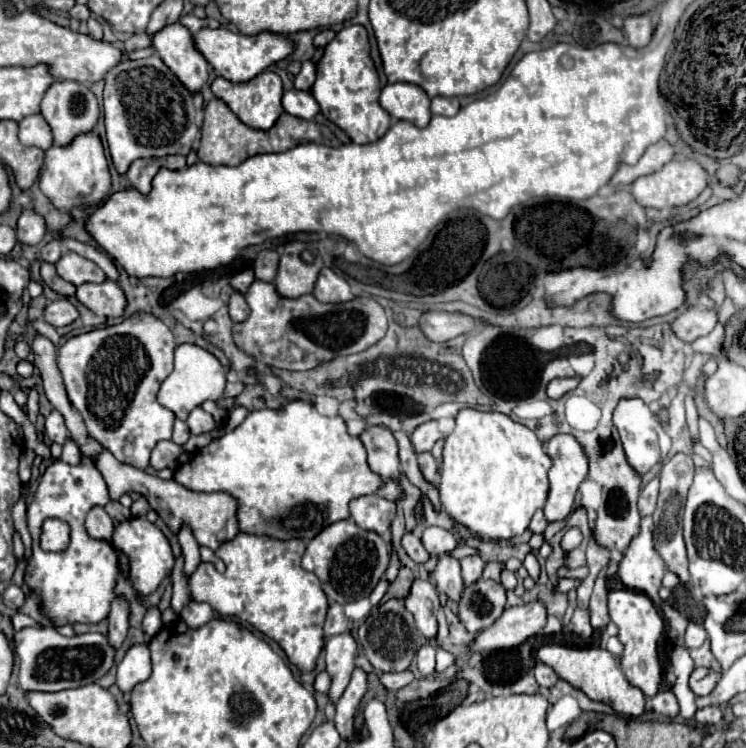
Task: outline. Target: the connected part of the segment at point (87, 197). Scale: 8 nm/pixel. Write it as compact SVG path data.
M83 133L73 139L67 147L53 145L45 153L43 173L39 177L39 187L47 195L47 199L53 203L55 209L63 213L71 211L85 211L89 207L97 207L111 189L111 175L107 157L101 145L101 139L97 133Z

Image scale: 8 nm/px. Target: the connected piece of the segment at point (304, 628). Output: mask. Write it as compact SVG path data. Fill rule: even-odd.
M239 533L215 551L225 565L223 571L217 571L213 563L201 563L189 577L191 599L209 603L221 617L235 617L253 625L265 637L277 641L289 663L301 673L313 671L325 645L323 623L327 617L327 597L319 579L301 567L303 553L305 543L299 539L277 541Z

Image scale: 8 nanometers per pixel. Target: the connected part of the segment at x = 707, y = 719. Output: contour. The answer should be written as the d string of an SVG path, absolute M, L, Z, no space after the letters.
M703 707L695 713L695 721L699 725L717 725L721 723L721 719L723 719L723 713L719 707Z

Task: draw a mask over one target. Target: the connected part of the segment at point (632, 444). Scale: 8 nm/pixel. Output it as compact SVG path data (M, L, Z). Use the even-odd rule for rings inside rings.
M621 399L615 413L613 413L613 425L619 431L627 463L639 475L645 475L653 465L657 465L659 461L663 461L667 457L669 447L671 447L671 439L663 431L657 415L653 411L649 411L649 407L641 399Z

